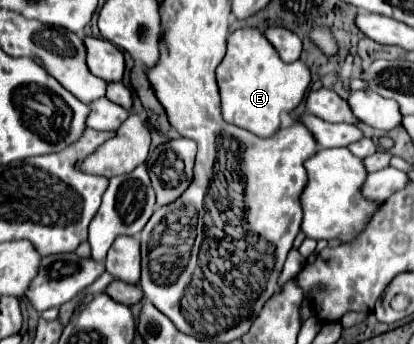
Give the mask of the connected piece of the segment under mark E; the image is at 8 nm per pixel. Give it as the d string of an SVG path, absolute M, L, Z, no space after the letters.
M242 27L230 33L228 51L216 69L226 123L248 129L258 137L272 137L280 129L280 115L294 111L306 97L312 77L304 61L284 63L272 43L256 27Z

